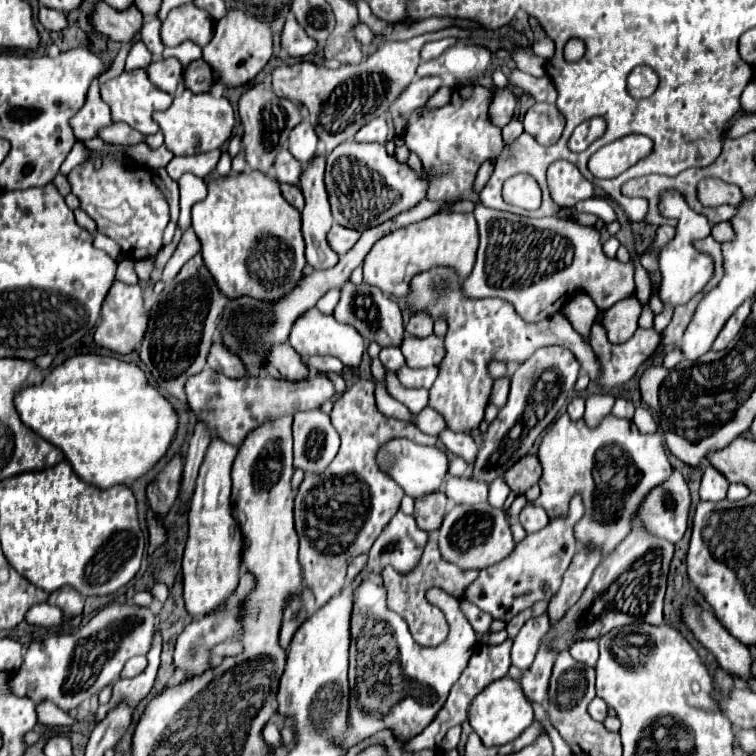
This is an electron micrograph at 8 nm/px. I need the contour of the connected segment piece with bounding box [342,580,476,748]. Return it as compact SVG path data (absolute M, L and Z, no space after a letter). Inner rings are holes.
M364 580L364 588L362 584L356 588L352 620L350 620L350 674L348 674L350 676L350 724L352 728L348 736L344 738L344 744L342 744L344 748L358 744L360 740L372 736L374 732L382 728L394 728L400 740L414 738L416 734L420 734L420 730L424 730L434 720L434 716L446 702L452 684L460 678L460 674L468 666L468 660L476 648L476 632L472 630L472 626L460 612L458 598L454 598L452 594L438 587L430 588L426 592L426 597L431 604L446 614L446 620L450 624L446 646L436 646L436 648L418 646L408 632L406 620L386 606L386 592L380 580L378 582Z

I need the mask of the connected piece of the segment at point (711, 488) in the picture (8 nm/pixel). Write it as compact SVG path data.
M708 466L704 470L702 484L700 484L700 498L718 502L718 500L726 498L726 490L728 490L728 480L724 480L724 476L716 468Z

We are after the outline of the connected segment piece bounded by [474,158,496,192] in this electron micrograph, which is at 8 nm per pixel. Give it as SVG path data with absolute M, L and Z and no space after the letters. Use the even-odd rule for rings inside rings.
M494 158L492 160L486 160L482 166L480 166L480 170L478 170L478 176L476 176L476 182L474 182L474 186L476 186L476 190L480 192L482 188L484 188L484 184L488 182L488 178L490 178L490 174L492 174L492 170L494 170Z

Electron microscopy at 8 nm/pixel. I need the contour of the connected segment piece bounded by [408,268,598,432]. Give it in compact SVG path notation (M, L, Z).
M432 268L432 272L422 272L420 276L416 276L408 292L408 298L412 298L410 314L426 312L434 320L444 316L448 322L448 334L444 338L448 356L438 366L440 376L436 378L436 384L430 388L428 400L428 406L444 416L446 428L454 432L470 432L480 426L494 382L488 372L488 364L492 360L522 364L540 346L558 344L574 352L580 366L588 372L590 380L596 382L598 378L596 356L592 348L584 342L584 338L572 328L572 324L568 324L566 316L556 314L536 324L528 324L520 320L512 304L508 304L506 300L466 298L464 292L460 292L460 282L464 282L464 278L456 276L452 268Z

